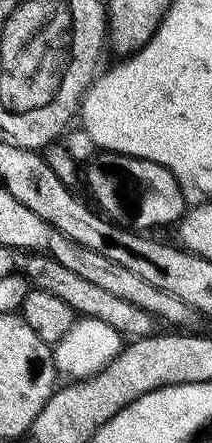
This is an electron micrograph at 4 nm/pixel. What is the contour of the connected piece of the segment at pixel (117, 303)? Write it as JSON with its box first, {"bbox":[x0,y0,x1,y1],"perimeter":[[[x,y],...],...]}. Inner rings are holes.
{"bbox":[22,253,157,338],"perimeter":[[[34,253],[26,258],[28,260],[23,266],[24,269],[22,268],[26,281],[34,289],[51,292],[52,295],[67,303],[78,315],[103,320],[109,326],[115,327],[118,333],[131,338],[151,336],[156,331],[157,320],[146,310],[113,296],[111,292],[102,290],[92,282],[83,280],[81,276],[71,272],[65,266],[61,266],[48,254]]]}

